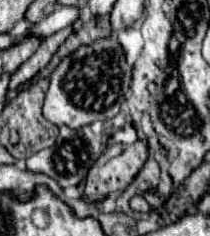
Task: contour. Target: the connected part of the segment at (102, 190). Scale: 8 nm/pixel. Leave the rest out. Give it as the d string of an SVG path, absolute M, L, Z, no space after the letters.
M145 139L131 145L111 145L91 167L87 175L87 195L105 197L111 191L125 189L149 157Z

